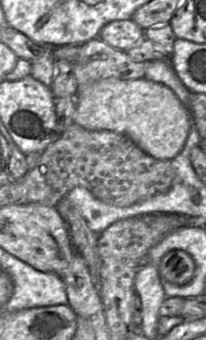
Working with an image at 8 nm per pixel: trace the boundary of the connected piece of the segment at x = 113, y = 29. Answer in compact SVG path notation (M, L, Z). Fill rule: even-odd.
M131 19L115 20L102 27L98 38L114 48L126 51L140 43L145 38L145 32Z

